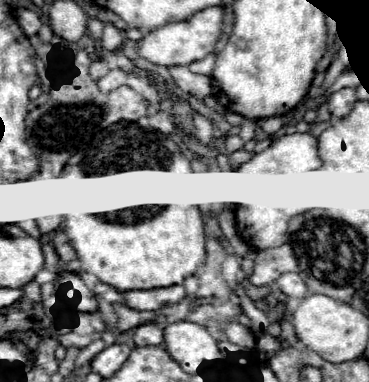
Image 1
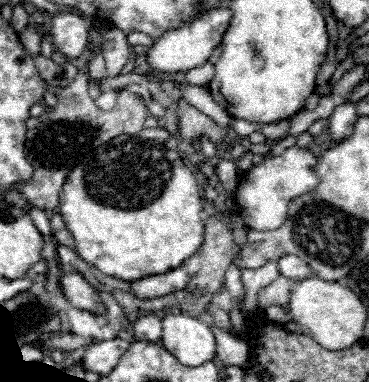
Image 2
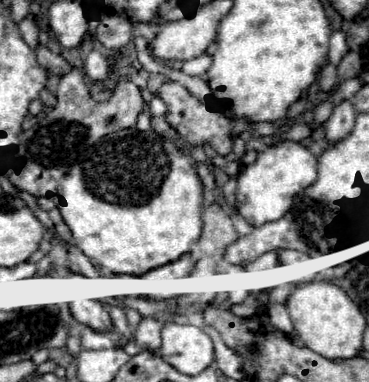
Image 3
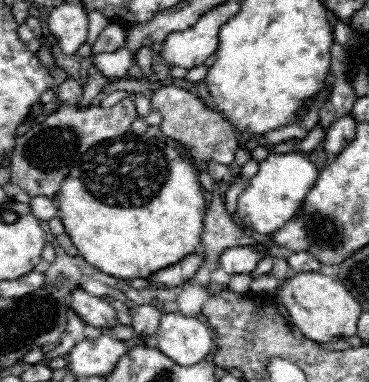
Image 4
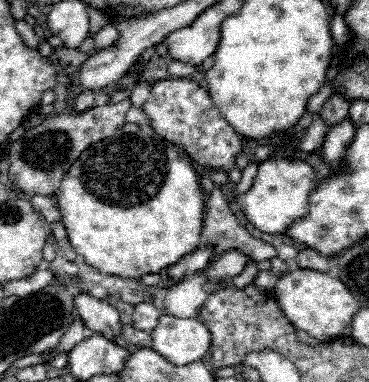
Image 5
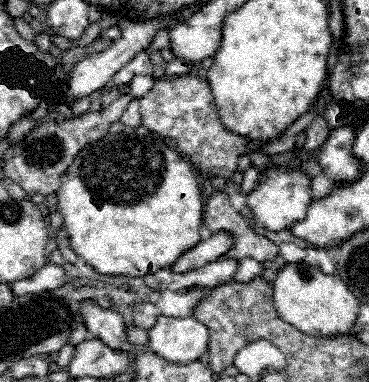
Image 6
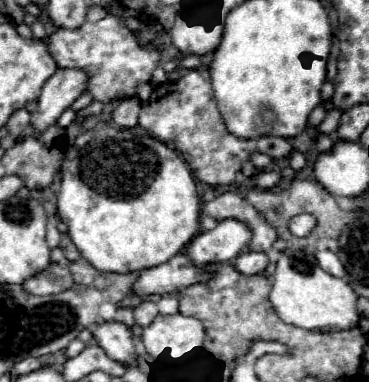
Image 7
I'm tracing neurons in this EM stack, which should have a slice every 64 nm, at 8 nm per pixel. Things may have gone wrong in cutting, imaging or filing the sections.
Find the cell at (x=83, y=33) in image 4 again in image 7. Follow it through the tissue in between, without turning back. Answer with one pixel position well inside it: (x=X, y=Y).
(x=67, y=7)

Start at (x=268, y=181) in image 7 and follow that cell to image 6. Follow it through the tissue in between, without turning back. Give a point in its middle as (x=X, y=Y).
(x=250, y=179)

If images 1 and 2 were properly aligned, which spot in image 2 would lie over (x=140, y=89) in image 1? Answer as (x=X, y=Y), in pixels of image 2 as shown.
(x=142, y=102)

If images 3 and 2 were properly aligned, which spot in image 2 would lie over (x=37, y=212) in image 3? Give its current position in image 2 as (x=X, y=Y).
(x=38, y=220)

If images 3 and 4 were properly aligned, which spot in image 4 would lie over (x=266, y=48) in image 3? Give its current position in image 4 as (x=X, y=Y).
(x=267, y=57)

